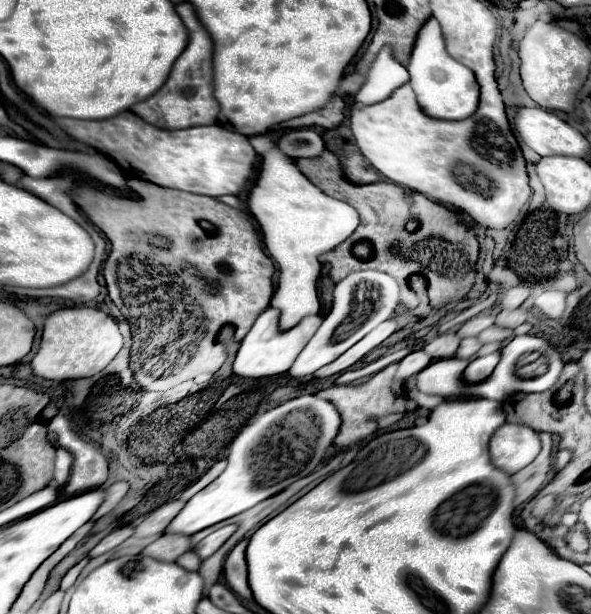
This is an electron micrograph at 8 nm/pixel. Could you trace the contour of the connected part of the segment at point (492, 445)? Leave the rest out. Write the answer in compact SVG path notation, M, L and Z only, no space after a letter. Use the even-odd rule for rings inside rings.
M503 424L489 442L489 454L497 468L515 474L541 452L539 434L523 424Z

